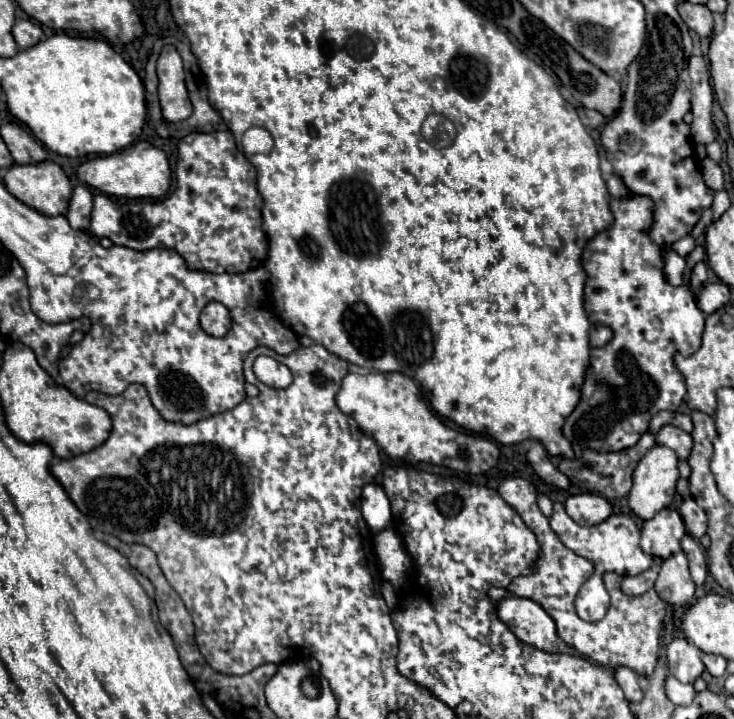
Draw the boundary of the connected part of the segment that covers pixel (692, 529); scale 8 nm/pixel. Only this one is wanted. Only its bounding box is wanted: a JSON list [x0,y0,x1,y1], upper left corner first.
[679,498,707,538]

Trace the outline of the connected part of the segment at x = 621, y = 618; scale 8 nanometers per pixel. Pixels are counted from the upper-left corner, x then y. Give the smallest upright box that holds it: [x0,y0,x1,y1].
[497,478,665,676]

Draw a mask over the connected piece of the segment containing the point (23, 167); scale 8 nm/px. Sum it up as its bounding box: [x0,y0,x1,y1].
[3,160,71,216]

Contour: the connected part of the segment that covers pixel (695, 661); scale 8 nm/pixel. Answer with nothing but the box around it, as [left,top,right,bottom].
[667,638,705,684]

